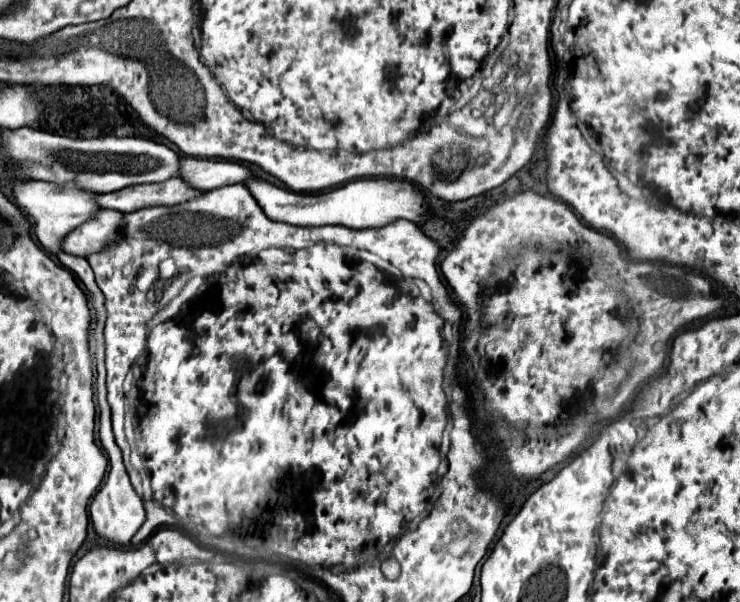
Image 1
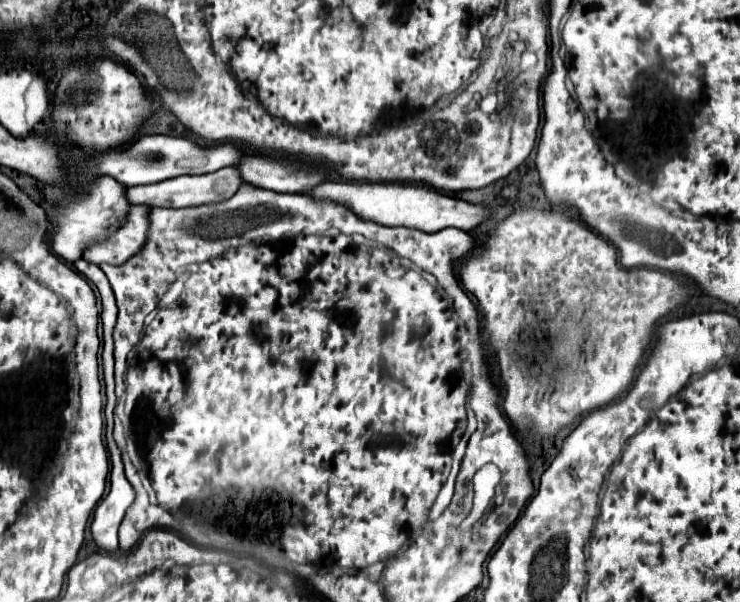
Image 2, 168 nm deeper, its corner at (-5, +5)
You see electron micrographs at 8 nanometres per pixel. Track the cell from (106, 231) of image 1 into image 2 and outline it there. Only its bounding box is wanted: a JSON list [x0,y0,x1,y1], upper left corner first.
[84,205,152,265]

